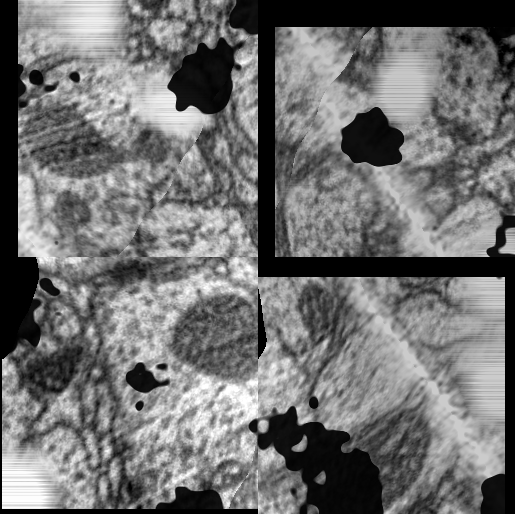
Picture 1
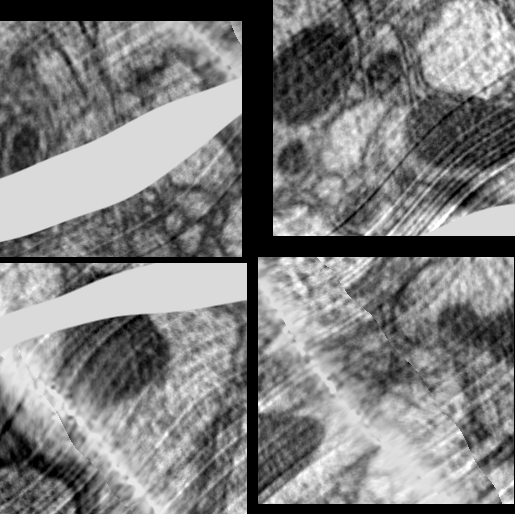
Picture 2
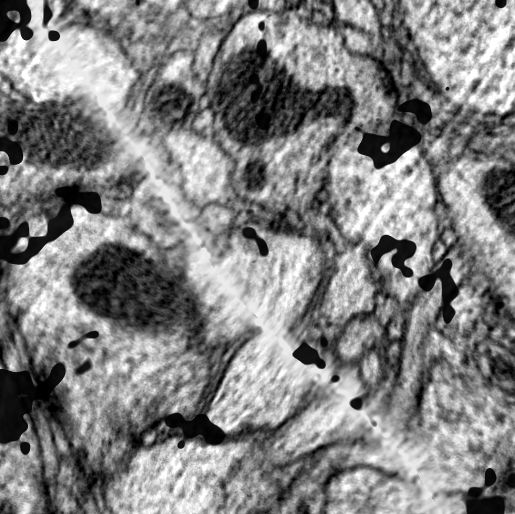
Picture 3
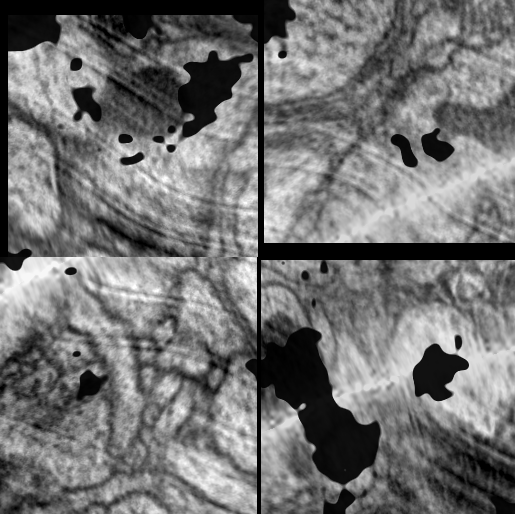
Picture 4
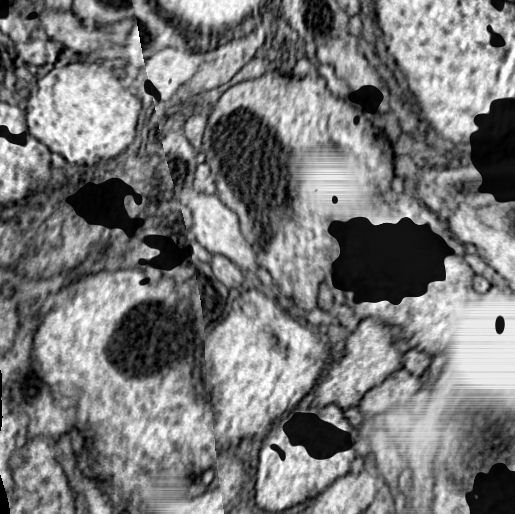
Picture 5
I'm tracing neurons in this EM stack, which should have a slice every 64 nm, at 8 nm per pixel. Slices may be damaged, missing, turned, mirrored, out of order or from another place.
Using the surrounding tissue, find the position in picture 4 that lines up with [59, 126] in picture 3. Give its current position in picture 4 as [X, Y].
[476, 471]

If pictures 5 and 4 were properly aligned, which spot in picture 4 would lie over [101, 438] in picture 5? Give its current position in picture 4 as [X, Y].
[193, 185]

